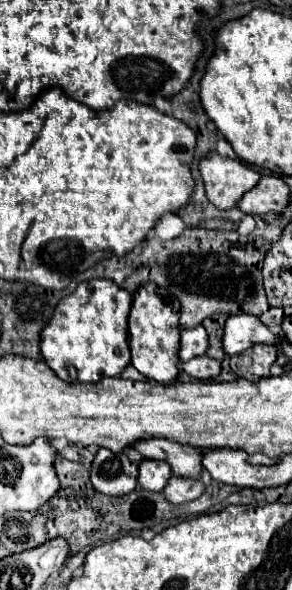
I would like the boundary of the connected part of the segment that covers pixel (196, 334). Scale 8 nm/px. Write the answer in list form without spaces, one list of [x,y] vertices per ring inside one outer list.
[[[202,325],[192,329],[182,329],[180,333],[180,361],[190,361],[192,357],[206,353],[206,331]]]

